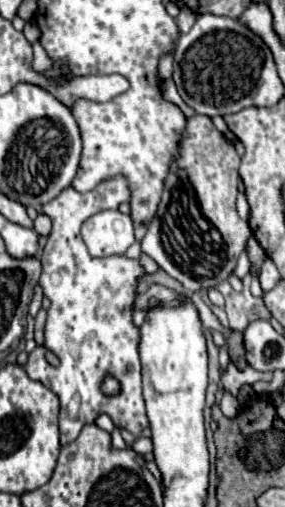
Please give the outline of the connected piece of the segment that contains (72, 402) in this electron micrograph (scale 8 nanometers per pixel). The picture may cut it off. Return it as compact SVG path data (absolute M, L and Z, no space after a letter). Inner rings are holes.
M117 175L109 181L101 181L101 185L87 193L77 193L73 187L67 187L53 201L43 205L43 213L51 217L53 227L41 255L39 285L51 301L51 307L45 323L45 345L35 347L29 353L25 371L31 379L41 381L59 395L59 429L63 445L75 441L83 425L95 423L99 413L107 413L115 427L127 429L133 435L139 435L149 425L141 395L139 331L131 321L137 295L135 285L143 275L143 267L127 257L91 257L79 233L85 219L105 209L117 209L121 203L129 201L131 193L125 177ZM47 349L59 357L59 367L51 367L45 361ZM105 375L119 379L119 395L105 397L101 393Z

